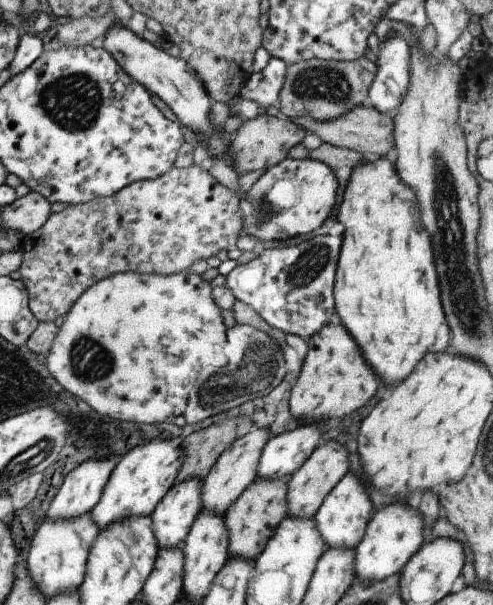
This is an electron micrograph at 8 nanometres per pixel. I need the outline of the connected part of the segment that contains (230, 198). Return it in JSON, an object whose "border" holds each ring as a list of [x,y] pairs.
{"border":[[[195,164],[187,168],[171,167],[157,178],[135,181],[108,197],[86,203],[67,205],[28,235],[20,245],[22,259],[18,268],[20,281],[28,294],[28,307],[37,322],[53,322],[93,283],[115,273],[170,275],[180,273],[195,260],[205,260],[221,248],[228,250],[242,230],[238,197],[219,185],[206,170]]]}

